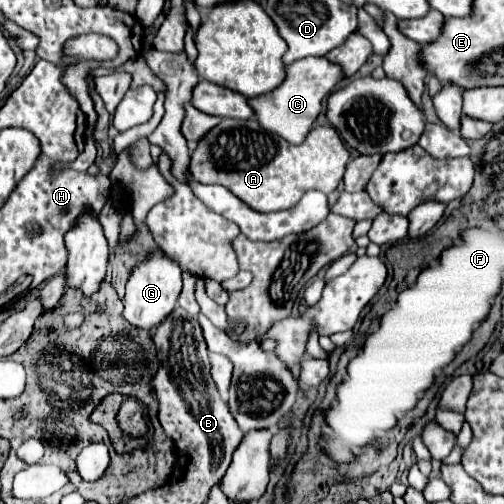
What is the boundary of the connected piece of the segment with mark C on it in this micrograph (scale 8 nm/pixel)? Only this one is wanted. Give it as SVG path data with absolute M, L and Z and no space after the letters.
M303 57L287 65L287 77L275 91L249 99L249 103L257 115L257 121L267 127L267 131L275 131L289 143L303 143L307 133L313 129L317 115L321 113L323 97L329 97L343 79L343 69L331 63L327 57Z

